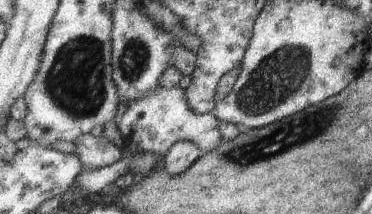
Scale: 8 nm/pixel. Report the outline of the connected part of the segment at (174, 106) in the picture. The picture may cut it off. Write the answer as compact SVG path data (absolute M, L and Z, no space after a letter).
M160 86L150 95L130 104L118 127L126 138L132 138L144 151L156 152L166 157L174 144L183 141L196 143L205 153L216 150L226 140L220 125L215 112L201 115L189 107L186 88L178 86L167 89Z

